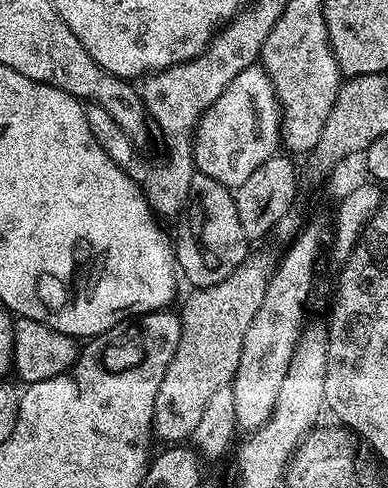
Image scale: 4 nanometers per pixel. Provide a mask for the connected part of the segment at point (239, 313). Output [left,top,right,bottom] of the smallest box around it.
[153,256,272,445]

